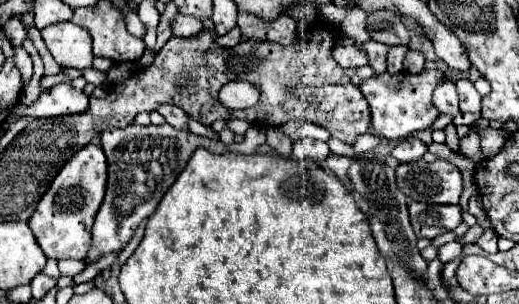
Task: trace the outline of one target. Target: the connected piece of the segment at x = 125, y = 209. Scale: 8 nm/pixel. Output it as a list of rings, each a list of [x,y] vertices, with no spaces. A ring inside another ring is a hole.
[[[130,124],[128,128],[110,128],[100,134],[102,150],[108,160],[108,184],[106,196],[98,210],[94,228],[92,228],[92,244],[86,256],[86,264],[98,262],[102,256],[110,252],[120,252],[132,240],[136,228],[142,220],[146,220],[158,206],[164,192],[172,186],[178,174],[184,170],[186,162],[190,160],[192,152],[200,146],[208,148],[210,152],[240,152],[240,154],[254,154],[260,144],[266,142],[264,130],[258,126],[250,126],[242,144],[226,146],[220,140],[212,140],[206,136],[196,136],[188,130],[172,128],[170,124],[162,126],[140,126]]]

